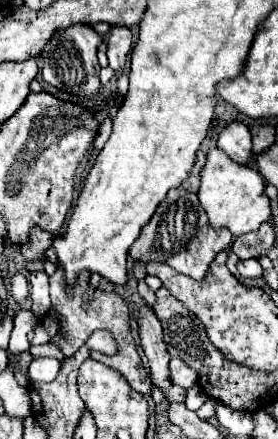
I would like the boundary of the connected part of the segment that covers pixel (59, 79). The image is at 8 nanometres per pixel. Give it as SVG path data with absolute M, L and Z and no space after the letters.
M69 26L67 30L57 30L51 36L51 42L43 48L41 54L41 76L51 86L63 86L67 92L79 96L93 96L99 92L99 62L97 62L97 46L101 44L103 36L93 30L93 26Z

